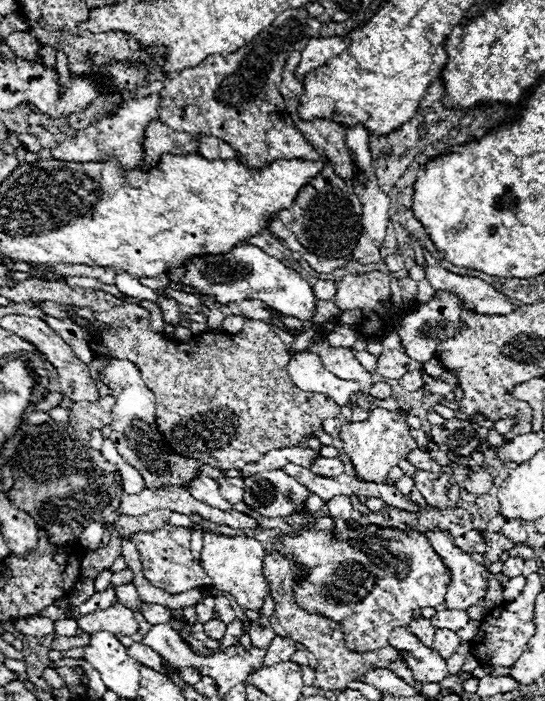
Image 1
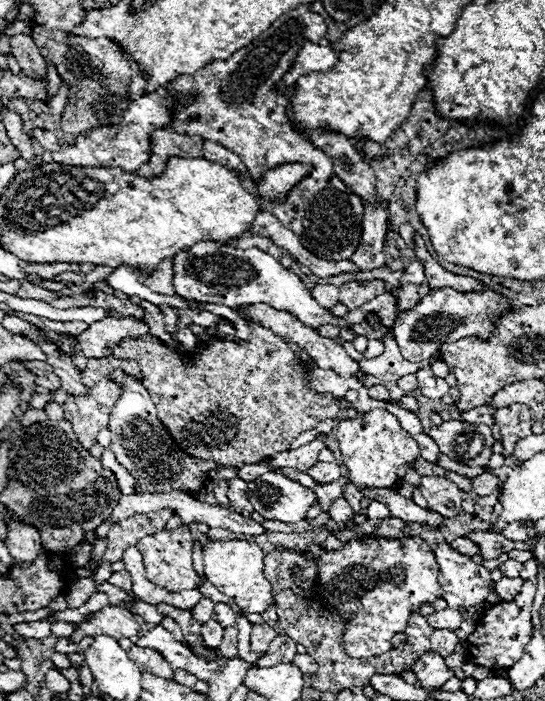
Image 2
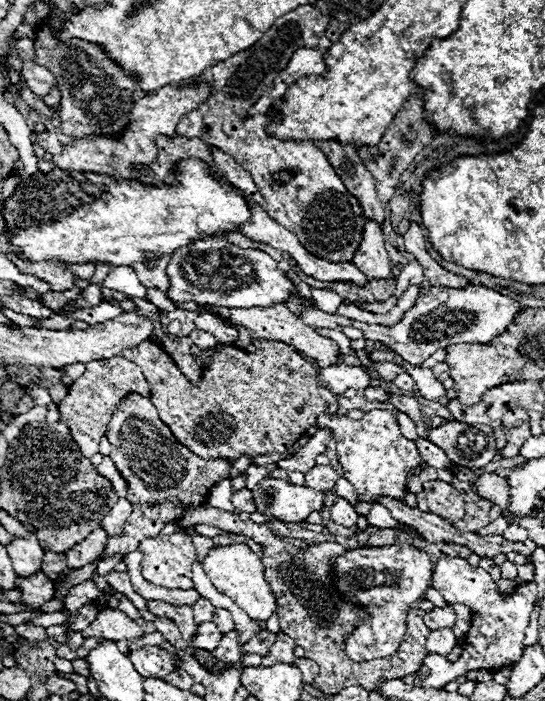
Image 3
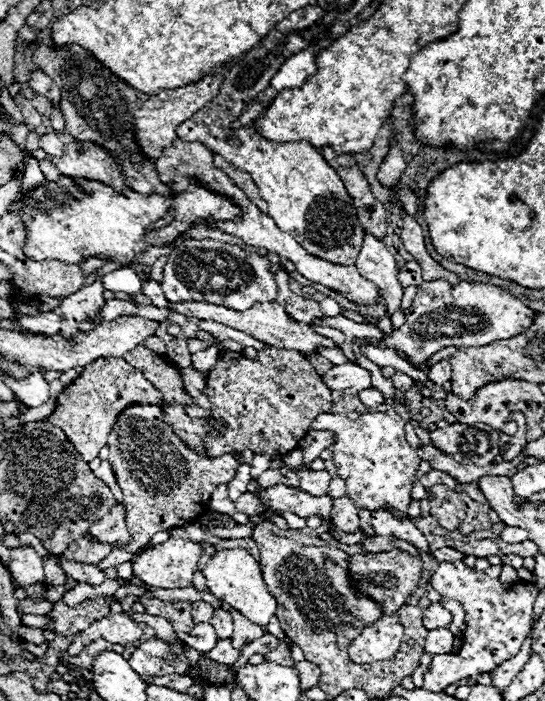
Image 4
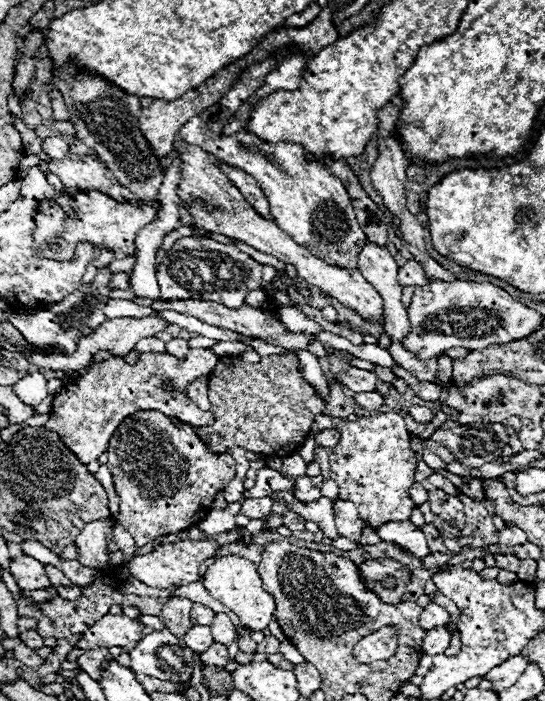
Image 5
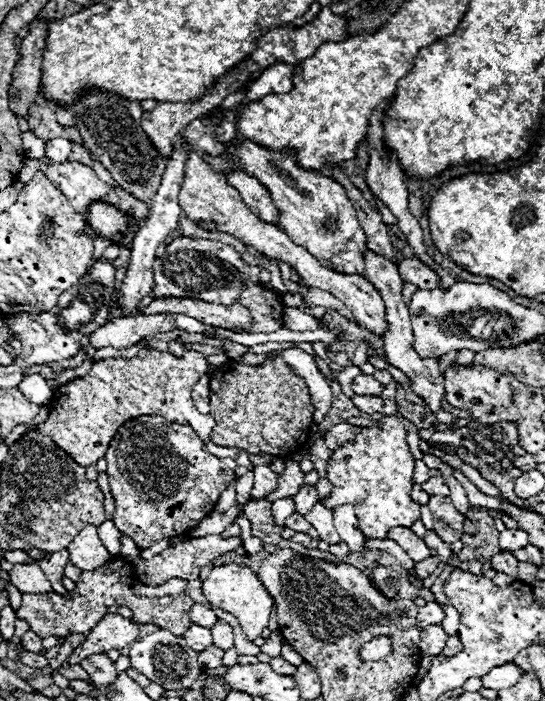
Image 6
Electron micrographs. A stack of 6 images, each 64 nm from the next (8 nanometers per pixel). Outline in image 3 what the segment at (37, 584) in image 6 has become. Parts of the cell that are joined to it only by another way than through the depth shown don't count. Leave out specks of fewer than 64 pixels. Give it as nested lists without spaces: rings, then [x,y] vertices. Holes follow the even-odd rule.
[[[30,534],[28,538],[14,538],[14,542],[6,546],[6,550],[12,560],[12,568],[16,576],[30,578],[42,568],[44,550],[40,548],[34,534]]]

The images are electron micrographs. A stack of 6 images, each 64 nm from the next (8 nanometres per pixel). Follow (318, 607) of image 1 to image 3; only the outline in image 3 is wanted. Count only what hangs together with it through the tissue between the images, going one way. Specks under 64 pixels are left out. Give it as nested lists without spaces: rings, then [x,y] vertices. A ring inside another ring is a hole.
[[[408,544],[384,548],[356,548],[346,550],[344,556],[332,562],[332,566],[334,574],[340,578],[334,580],[336,588],[340,588],[340,594],[354,604],[364,604],[372,608],[372,616],[360,622],[360,626],[346,640],[346,654],[354,662],[368,662],[394,654],[406,632],[408,608],[412,608],[414,600],[424,598],[424,592],[432,582],[430,578],[434,566],[430,562],[430,556]]]

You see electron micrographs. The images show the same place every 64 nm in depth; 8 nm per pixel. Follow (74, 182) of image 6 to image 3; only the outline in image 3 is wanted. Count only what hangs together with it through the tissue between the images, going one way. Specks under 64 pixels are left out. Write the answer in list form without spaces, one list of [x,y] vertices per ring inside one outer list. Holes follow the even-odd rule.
[[[192,84],[188,88],[180,86],[164,86],[158,92],[148,94],[146,98],[138,98],[132,112],[128,128],[120,138],[104,138],[104,136],[86,136],[84,140],[76,138],[72,144],[66,144],[62,154],[52,156],[52,162],[60,170],[72,170],[72,172],[94,172],[94,174],[108,174],[116,180],[130,178],[130,170],[134,164],[150,164],[158,156],[156,138],[168,136],[172,138],[176,134],[176,126],[182,120],[184,114],[198,108],[208,96],[212,94],[212,88],[208,84]]]

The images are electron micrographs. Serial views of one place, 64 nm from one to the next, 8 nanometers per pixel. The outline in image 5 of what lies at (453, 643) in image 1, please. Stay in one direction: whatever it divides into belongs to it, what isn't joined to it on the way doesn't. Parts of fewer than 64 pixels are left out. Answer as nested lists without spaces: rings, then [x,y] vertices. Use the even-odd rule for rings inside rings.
[[[444,626],[426,630],[424,642],[422,642],[422,652],[424,652],[424,654],[430,654],[430,656],[442,654],[442,652],[448,648],[448,644],[450,644],[450,636],[452,636],[452,634],[450,634]]]

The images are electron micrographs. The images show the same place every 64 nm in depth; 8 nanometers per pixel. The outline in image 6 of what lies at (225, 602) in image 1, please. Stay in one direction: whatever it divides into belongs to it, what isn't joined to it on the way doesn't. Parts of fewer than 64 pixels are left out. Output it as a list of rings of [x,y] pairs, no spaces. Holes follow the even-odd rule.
[[[218,620],[214,626],[212,626],[212,640],[214,640],[214,646],[222,648],[222,650],[228,650],[234,646],[234,634],[232,634],[232,626],[228,626],[226,622]]]

